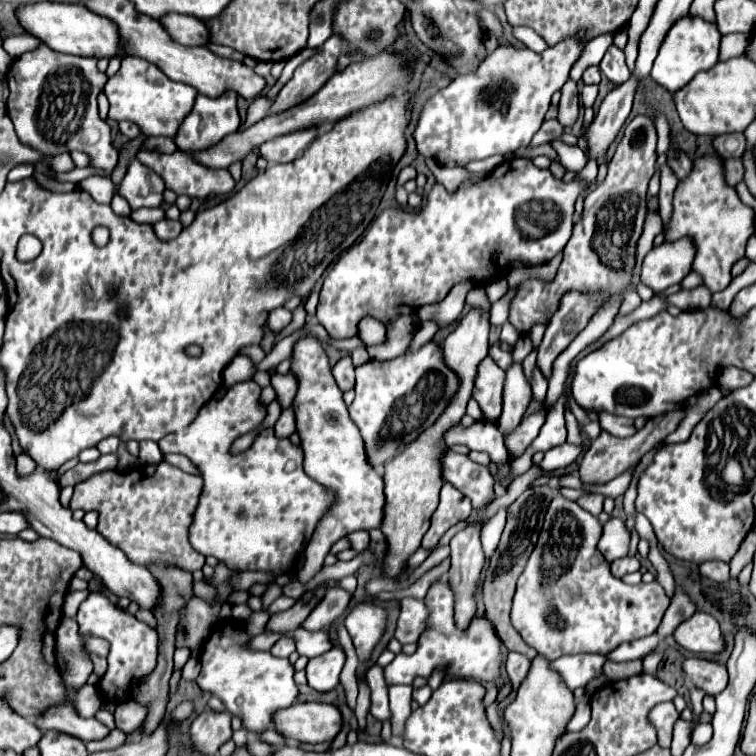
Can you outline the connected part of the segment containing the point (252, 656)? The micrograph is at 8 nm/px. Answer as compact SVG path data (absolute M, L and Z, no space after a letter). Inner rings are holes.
M233 619L219 621L215 625L215 631L203 645L203 669L197 677L197 683L201 689L217 695L231 715L241 717L243 727L249 733L261 735L263 731L275 725L273 717L279 709L291 707L299 701L299 689L293 681L293 665L287 659L273 657L269 651L249 651L247 647L243 647L247 639L249 635L241 627L237 627ZM239 697L243 699L241 705L237 703Z

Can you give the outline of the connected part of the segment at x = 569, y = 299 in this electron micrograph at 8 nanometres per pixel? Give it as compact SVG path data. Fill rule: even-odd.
M571 291L561 299L559 311L551 317L551 323L547 325L547 331L539 345L537 367L541 369L545 379L551 377L551 367L557 355L567 349L567 345L579 335L579 331L585 329L599 305L601 295L579 295Z

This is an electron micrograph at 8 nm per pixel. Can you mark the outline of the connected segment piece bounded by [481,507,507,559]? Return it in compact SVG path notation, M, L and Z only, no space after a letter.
M501 507L497 511L497 515L493 515L485 527L481 529L481 543L483 543L483 551L485 551L485 557L489 559L491 557L491 551L495 551L497 543L499 543L499 537L501 537L501 531L505 527L505 515L507 515L507 507Z

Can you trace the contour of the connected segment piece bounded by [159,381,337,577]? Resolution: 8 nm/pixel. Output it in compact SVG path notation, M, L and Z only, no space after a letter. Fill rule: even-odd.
M243 381L229 387L223 399L207 401L195 423L191 427L169 433L159 441L161 453L181 453L185 455L201 473L203 491L199 495L199 505L193 513L193 523L189 527L189 543L201 555L213 555L231 571L265 571L275 577L283 573L293 573L297 561L305 547L309 545L317 523L327 515L327 511L337 503L337 493L327 491L315 483L303 471L303 449L293 445L287 437L277 437L273 427L261 429L267 417L267 405L261 401L261 387L255 381ZM257 431L253 445L243 453L231 453L231 445L237 437Z

